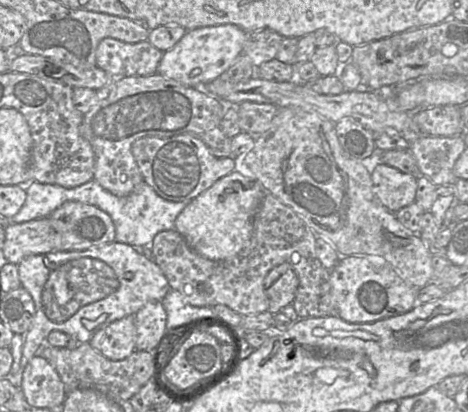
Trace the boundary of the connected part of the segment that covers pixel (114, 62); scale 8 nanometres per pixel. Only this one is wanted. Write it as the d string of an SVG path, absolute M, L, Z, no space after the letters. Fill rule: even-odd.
M103 38L96 49L96 66L112 78L146 76L157 73L162 56L148 40L127 43Z

